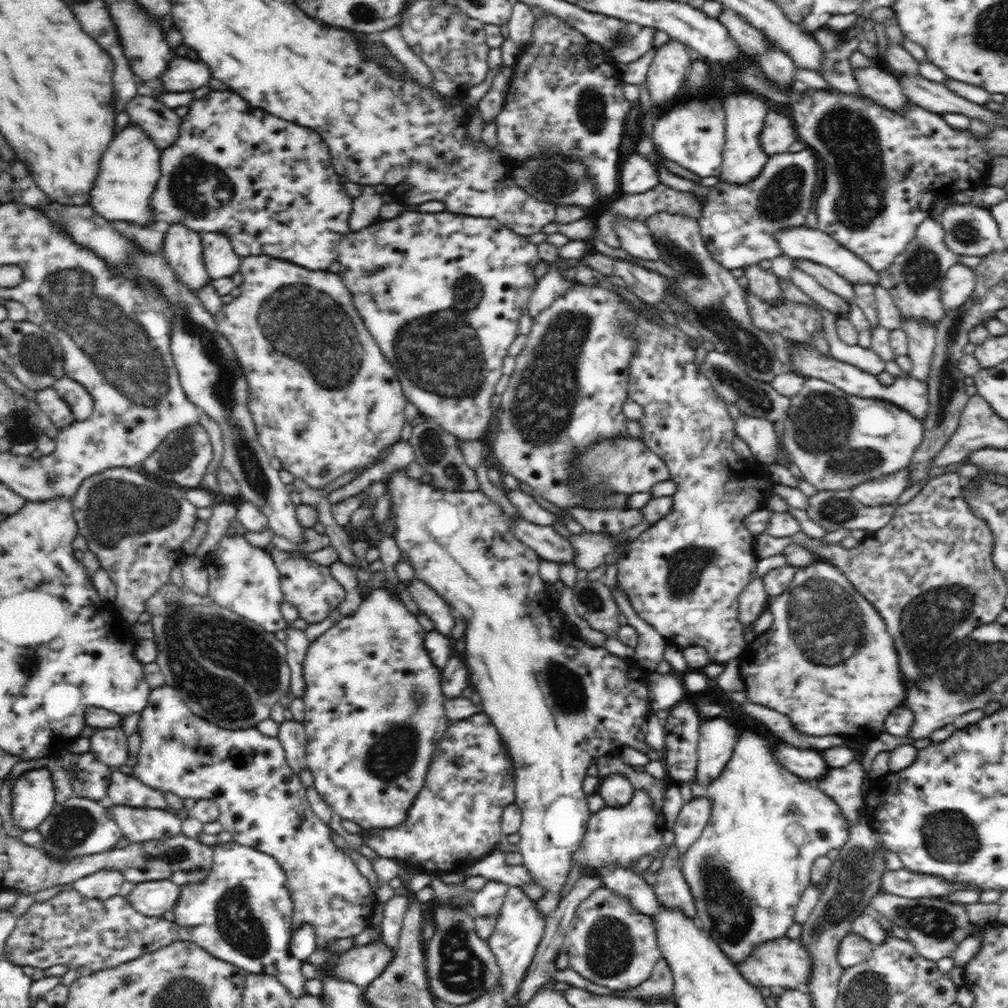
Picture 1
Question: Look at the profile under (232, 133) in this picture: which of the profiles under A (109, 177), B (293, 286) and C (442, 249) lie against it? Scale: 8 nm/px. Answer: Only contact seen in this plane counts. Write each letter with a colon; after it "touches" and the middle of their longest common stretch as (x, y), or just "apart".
A: touches (154, 188)
B: touches (285, 260)
C: touches (338, 244)

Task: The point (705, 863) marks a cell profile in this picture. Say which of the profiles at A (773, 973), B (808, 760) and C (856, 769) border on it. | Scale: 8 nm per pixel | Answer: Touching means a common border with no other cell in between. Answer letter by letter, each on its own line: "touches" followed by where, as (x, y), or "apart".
A: touches (758, 944)
B: touches (788, 769)
C: touches (833, 801)

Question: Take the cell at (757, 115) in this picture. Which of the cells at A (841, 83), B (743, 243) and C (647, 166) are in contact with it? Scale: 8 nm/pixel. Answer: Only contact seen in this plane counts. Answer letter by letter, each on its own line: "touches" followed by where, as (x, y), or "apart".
A: apart
B: touches (748, 181)
C: apart

